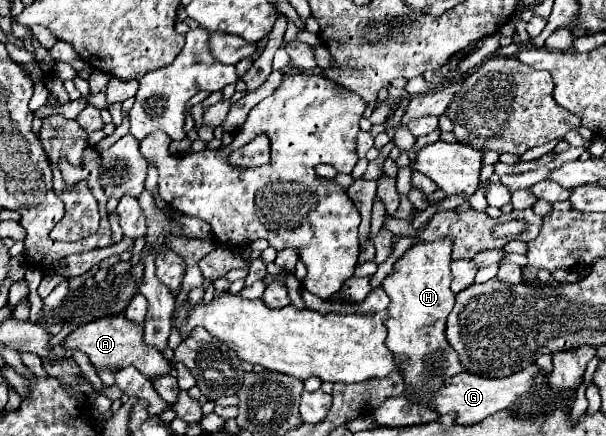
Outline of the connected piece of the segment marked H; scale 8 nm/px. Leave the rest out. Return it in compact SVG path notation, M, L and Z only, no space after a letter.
M452 239L416 243L394 263L396 273L388 275L382 283L390 297L388 319L384 321L388 329L386 347L396 357L400 375L406 383L406 393L424 393L424 401L432 401L432 389L436 389L436 385L448 385L450 377L466 371L458 353L446 339L446 319L456 301L456 295L450 289L450 251Z

